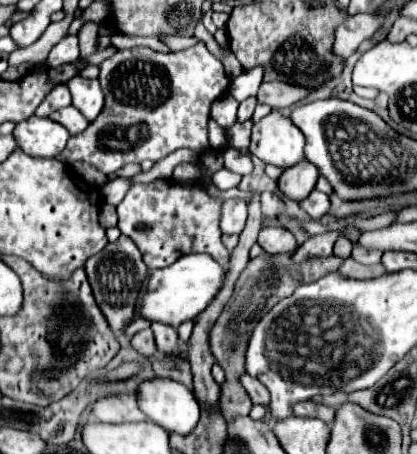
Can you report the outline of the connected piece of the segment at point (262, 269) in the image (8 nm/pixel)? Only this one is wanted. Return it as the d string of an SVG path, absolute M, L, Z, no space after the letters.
M262 253L254 259L248 261L246 269L242 271L236 287L234 287L234 295L230 297L226 309L222 311L222 315L218 317L218 321L214 323L212 331L210 331L210 351L216 357L216 363L224 369L226 373L226 381L220 385L220 405L222 405L222 413L229 423L237 416L247 416L252 409L252 401L246 393L246 389L240 383L240 377L246 373L246 347L248 341L252 337L252 331L256 327L256 323L284 297L290 297L296 289L296 285L300 283L300 271L302 271L302 279L306 277L306 283L338 269L344 259L336 257L336 255L328 255L328 257L310 257L308 261L296 263L298 265L298 273L292 261L294 253L278 253L278 255L270 255L270 253Z

